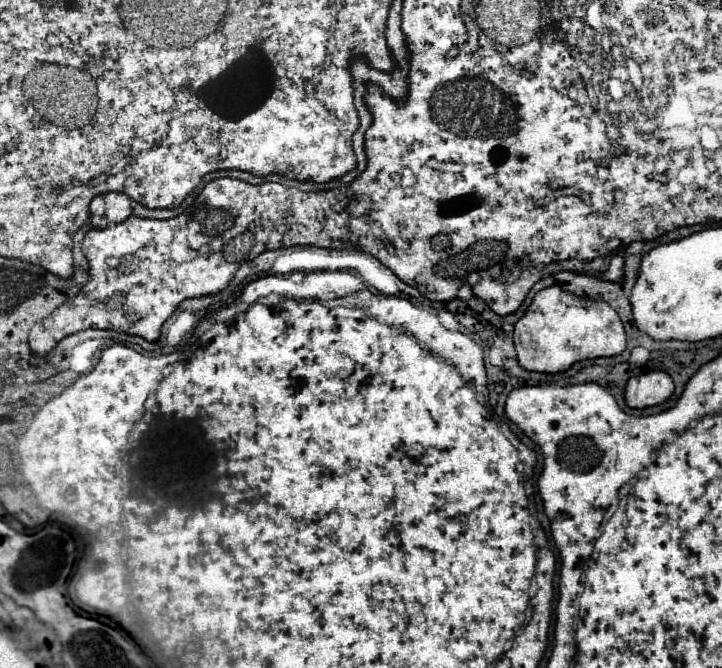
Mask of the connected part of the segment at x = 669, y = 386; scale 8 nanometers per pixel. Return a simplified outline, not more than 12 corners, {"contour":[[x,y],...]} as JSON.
{"contour":[[666,371],[630,377],[624,399],[644,409],[664,403],[674,393]]}

